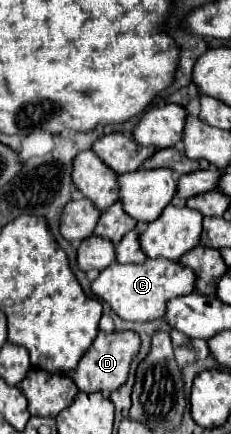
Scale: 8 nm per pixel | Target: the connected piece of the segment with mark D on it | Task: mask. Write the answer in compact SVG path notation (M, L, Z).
M99 331L99 335L95 337L91 347L83 355L83 359L79 361L77 369L71 371L69 375L75 381L75 385L79 387L79 391L85 391L85 393L109 391L111 393L127 381L131 361L139 353L139 345L141 345L141 339L135 331L111 331L111 333Z

